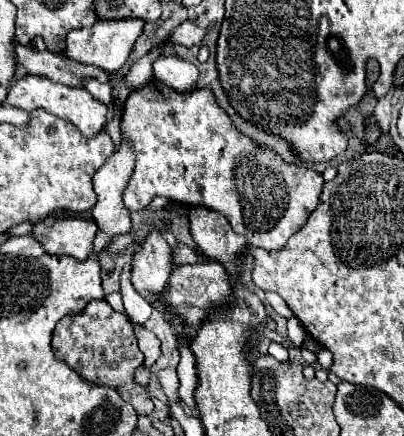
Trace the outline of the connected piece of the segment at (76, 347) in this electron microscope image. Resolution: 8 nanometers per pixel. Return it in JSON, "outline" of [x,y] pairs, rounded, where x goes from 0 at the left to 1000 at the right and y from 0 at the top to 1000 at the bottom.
{"outline":[[[233,688],[193,725],[149,734],[149,743],[134,752],[129,803],[144,826],[163,830],[218,876],[282,890],[342,950],[376,950],[381,927],[366,913],[361,890],[332,876],[332,853],[351,839],[356,812],[342,798],[327,743],[312,720],[282,716],[262,688]]]}

